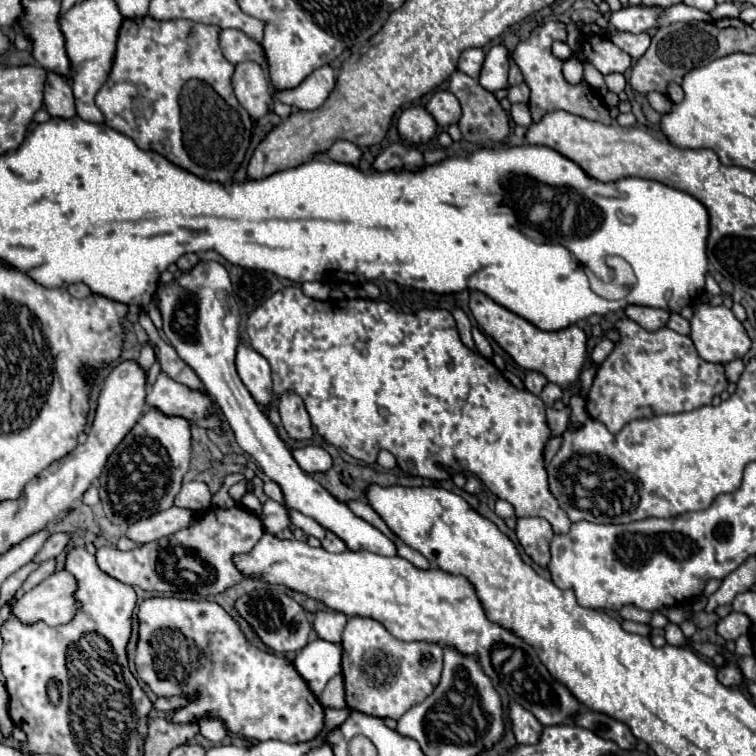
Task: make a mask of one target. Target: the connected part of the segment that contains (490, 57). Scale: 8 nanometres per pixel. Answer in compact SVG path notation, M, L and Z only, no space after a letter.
M497 44L485 56L479 84L489 92L497 92L499 88L507 86L507 72L509 72L509 50L503 44Z

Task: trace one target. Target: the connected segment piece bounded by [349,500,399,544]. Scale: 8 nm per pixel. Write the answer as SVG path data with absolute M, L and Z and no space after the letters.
M351 500L349 502L349 506L351 506L351 510L359 516L359 518L363 518L363 520L367 520L371 526L375 526L377 530L381 530L387 538L391 538L395 544L399 542L399 538L387 528L387 524L383 524L383 520L379 520L379 514L367 504L367 502L357 502L357 500Z

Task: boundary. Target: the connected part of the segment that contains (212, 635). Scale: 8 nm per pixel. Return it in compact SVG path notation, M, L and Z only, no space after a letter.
M147 598L139 604L139 612L137 612L137 620L139 620L139 640L137 640L137 652L135 652L135 668L137 668L137 676L149 686L151 692L155 692L159 698L187 698L187 704L177 708L175 714L169 720L175 720L175 724L189 724L189 722L199 722L201 718L219 718L223 720L227 732L239 734L243 738L255 738L259 742L263 740L281 740L281 742L307 742L311 738L315 738L321 728L323 728L323 706L319 704L319 700L315 698L315 694L307 688L307 684L303 682L303 678L297 674L295 666L285 658L285 656L275 656L275 654L267 654L257 650L253 644L249 644L239 628L239 624L215 602L195 602L195 600L179 600L179 598Z

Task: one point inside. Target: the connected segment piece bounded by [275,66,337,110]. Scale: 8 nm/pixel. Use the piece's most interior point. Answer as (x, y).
(313, 91)

